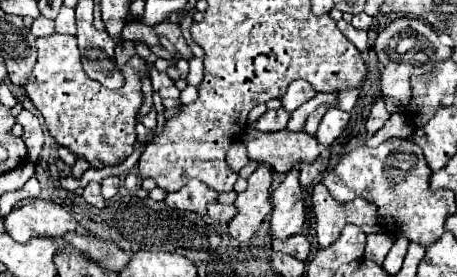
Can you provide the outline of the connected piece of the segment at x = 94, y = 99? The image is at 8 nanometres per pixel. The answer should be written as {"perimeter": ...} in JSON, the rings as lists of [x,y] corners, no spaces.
{"perimeter":[[[51,34],[45,38],[37,38],[37,64],[33,68],[33,74],[29,78],[29,84],[25,84],[25,92],[35,104],[35,108],[45,118],[45,126],[49,134],[57,140],[59,146],[65,146],[71,154],[77,158],[85,158],[95,168],[105,166],[117,166],[121,164],[133,150],[135,150],[135,116],[137,110],[143,104],[143,92],[141,92],[141,76],[127,64],[121,68],[121,74],[125,76],[125,86],[119,90],[107,90],[99,82],[89,80],[83,72],[81,54],[77,48],[77,38],[69,38],[65,34]]]}

